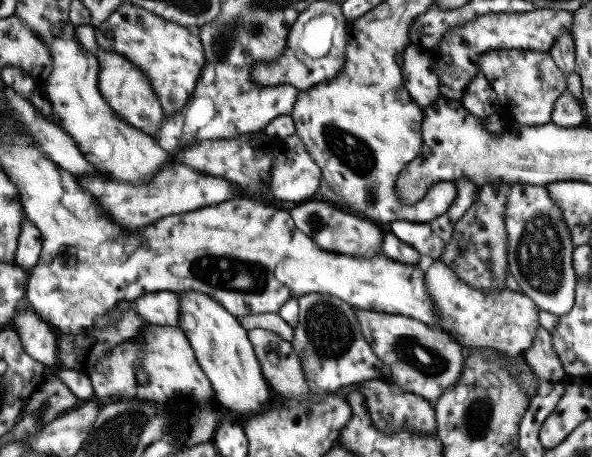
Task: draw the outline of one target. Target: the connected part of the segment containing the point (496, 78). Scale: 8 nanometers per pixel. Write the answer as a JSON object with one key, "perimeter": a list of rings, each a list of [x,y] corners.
{"perimeter":[[[490,50],[479,55],[478,69],[497,95],[504,116],[524,126],[550,122],[554,102],[566,90],[565,75],[544,51]]]}

